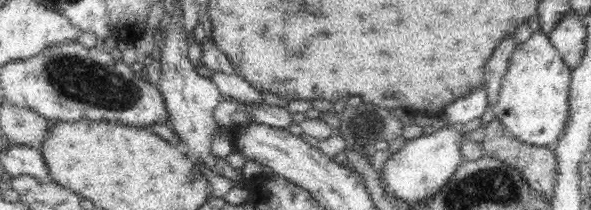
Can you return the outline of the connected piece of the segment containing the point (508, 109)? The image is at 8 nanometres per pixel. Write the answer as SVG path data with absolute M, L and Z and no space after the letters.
M539 28L511 53L499 99L493 107L495 118L520 142L555 149L568 121L571 73L549 36Z

